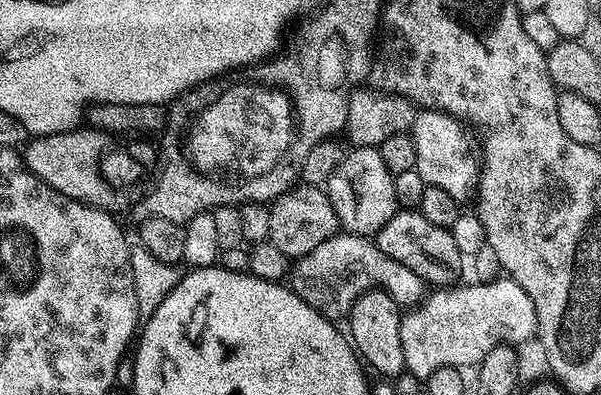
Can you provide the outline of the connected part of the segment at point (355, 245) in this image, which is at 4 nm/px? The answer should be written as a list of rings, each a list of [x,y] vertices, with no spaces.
[[[339,232],[332,235],[324,244],[316,244],[312,252],[297,259],[291,265],[288,285],[300,300],[304,300],[316,312],[331,320],[345,319],[352,304],[365,290],[381,288],[389,292],[399,307],[410,307],[420,302],[424,296],[424,283],[412,268],[404,268],[392,256],[380,252],[377,241],[360,234]]]

